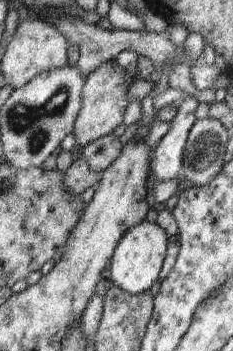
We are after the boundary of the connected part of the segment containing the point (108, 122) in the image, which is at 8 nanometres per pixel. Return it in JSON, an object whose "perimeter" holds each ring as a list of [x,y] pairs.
{"perimeter":[[[113,60],[103,63],[89,77],[86,77],[83,93],[81,93],[81,111],[77,115],[72,132],[77,144],[85,147],[101,137],[113,135],[114,130],[124,121],[129,103],[128,88],[129,86],[125,83],[125,73],[115,67]]]}

